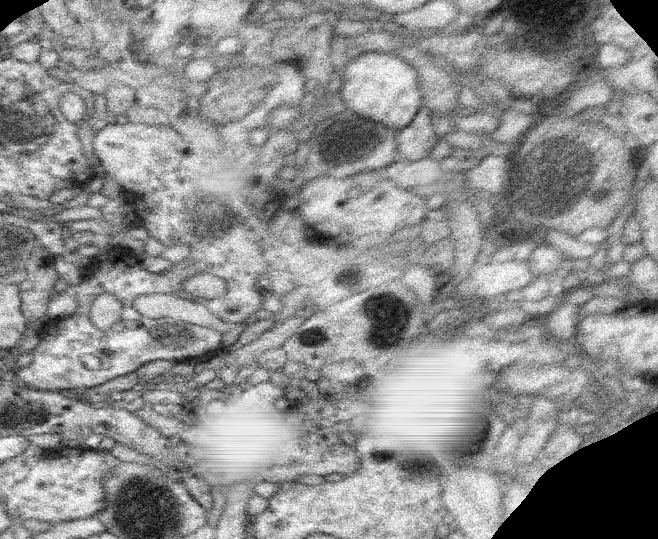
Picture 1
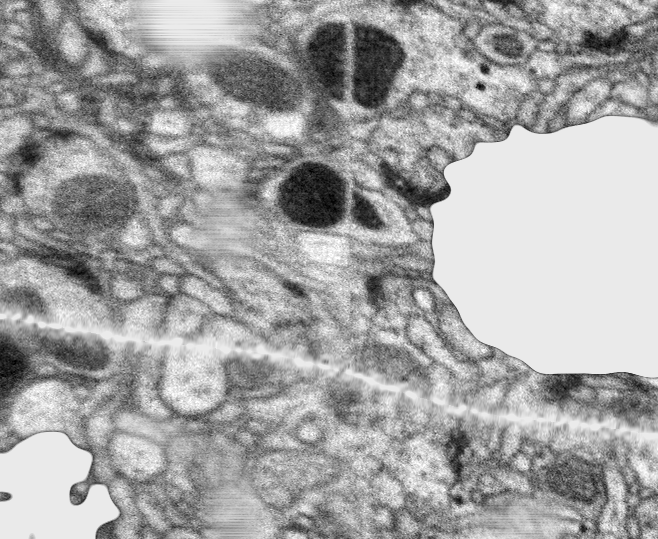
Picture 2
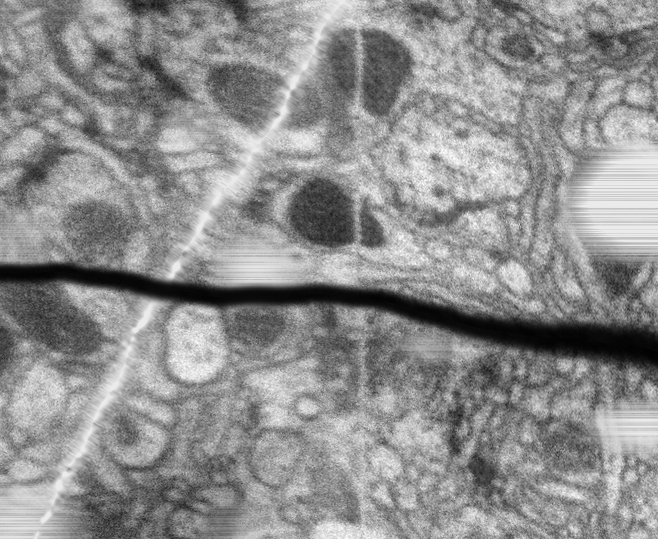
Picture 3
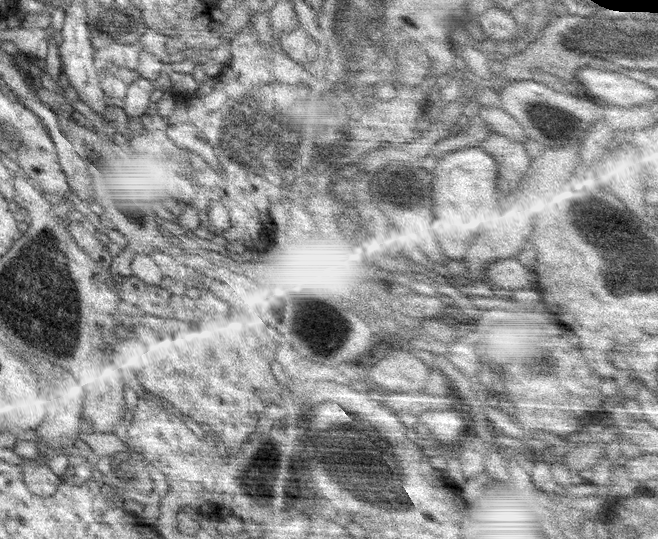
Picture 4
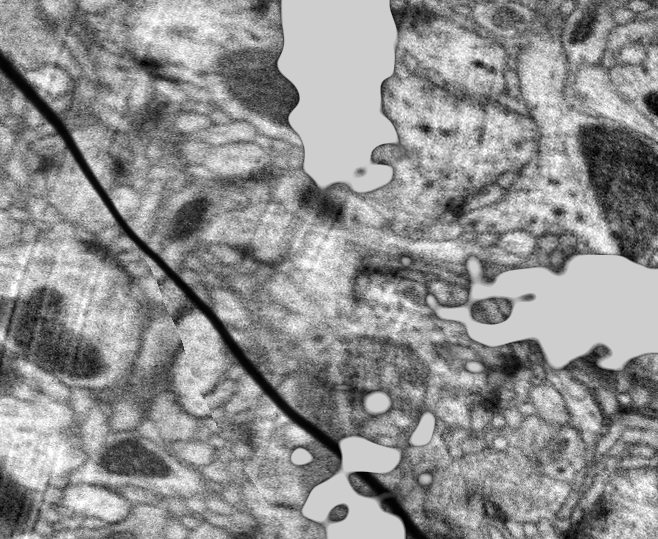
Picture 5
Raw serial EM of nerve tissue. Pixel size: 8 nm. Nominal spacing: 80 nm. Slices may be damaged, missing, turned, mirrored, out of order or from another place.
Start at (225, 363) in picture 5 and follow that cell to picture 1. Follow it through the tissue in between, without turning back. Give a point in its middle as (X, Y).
(378, 86)

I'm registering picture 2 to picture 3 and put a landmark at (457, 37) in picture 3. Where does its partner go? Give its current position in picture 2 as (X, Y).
(447, 31)

